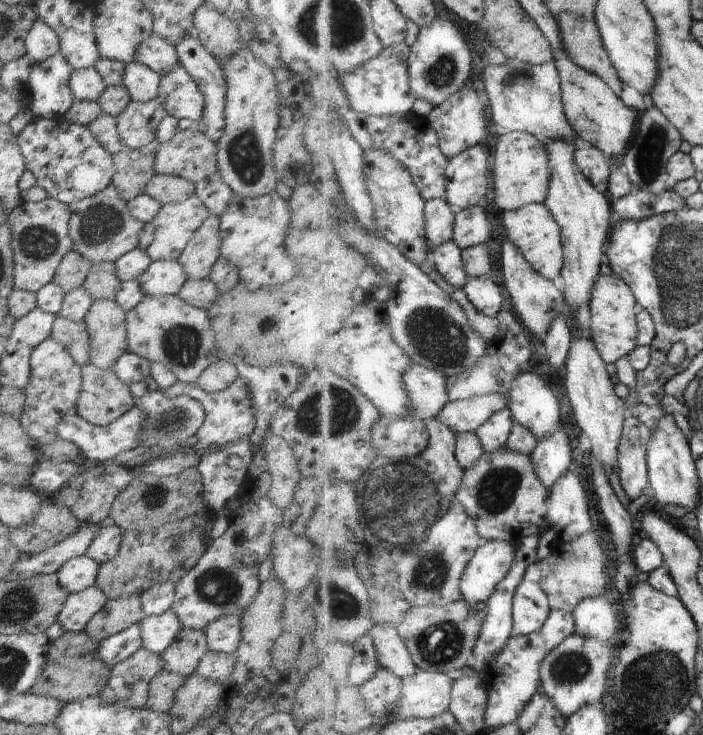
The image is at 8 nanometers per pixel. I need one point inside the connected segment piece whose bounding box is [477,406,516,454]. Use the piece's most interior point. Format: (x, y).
(495, 434)

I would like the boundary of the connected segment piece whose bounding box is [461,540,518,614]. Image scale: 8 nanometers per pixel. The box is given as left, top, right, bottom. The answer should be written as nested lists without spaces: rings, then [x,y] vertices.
[[[487,541],[476,553],[462,579],[465,599],[484,614],[488,601],[517,562],[518,547],[510,542]]]

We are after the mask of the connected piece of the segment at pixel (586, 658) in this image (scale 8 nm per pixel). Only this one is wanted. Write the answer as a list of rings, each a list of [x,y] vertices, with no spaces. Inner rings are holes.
[[[574,633],[557,646],[541,668],[542,690],[550,696],[565,717],[572,718],[587,707],[604,708],[604,694],[608,686],[608,672],[612,666],[612,645],[597,638],[586,638]]]

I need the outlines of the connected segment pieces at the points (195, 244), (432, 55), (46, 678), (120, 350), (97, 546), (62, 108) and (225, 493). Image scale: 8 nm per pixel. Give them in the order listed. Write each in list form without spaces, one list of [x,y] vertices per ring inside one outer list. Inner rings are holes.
[[[209,214],[182,250],[178,261],[186,273],[187,280],[206,279],[214,263],[221,257],[220,223],[218,216]]]
[[[438,20],[432,26],[420,28],[419,35],[412,46],[410,57],[410,78],[412,78],[413,94],[426,100],[433,107],[446,104],[454,94],[464,88],[466,80],[472,74],[472,62],[474,62],[474,52],[468,50],[466,36],[462,30],[450,20]]]
[[[65,631],[62,636],[51,642],[44,670],[36,678],[29,692],[36,696],[50,696],[63,703],[100,696],[102,687],[106,686],[106,680],[110,676],[111,667],[98,658],[96,650],[98,643],[90,640],[84,631],[81,633]]]
[[[94,300],[88,310],[84,322],[88,331],[88,338],[92,338],[90,344],[90,358],[100,368],[111,367],[121,354],[128,352],[126,313],[116,301]]]
[[[111,522],[99,525],[96,538],[88,546],[85,555],[88,558],[92,558],[99,565],[112,560],[118,554],[118,550],[120,550],[123,531],[118,525]]]
[[[60,53],[33,63],[28,81],[30,112],[35,118],[64,116],[76,100],[68,86],[73,68]]]
[[[238,376],[238,380],[234,380],[230,386],[212,394],[204,392],[197,383],[184,384],[178,381],[164,393],[167,397],[189,396],[192,400],[200,402],[200,406],[204,409],[204,422],[196,432],[198,444],[194,444],[193,450],[200,455],[200,462],[196,468],[202,477],[207,510],[213,510],[219,514],[220,510],[227,506],[227,502],[236,498],[244,487],[253,462],[252,456],[256,451],[253,442],[250,442],[255,420],[245,381]]]

